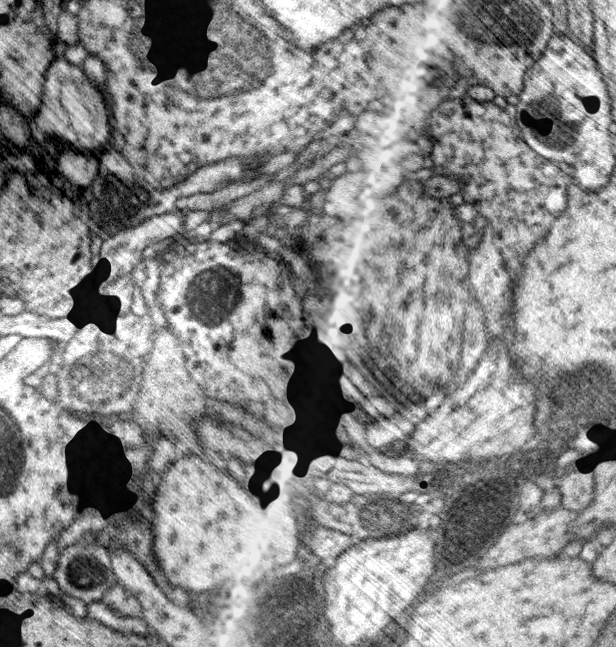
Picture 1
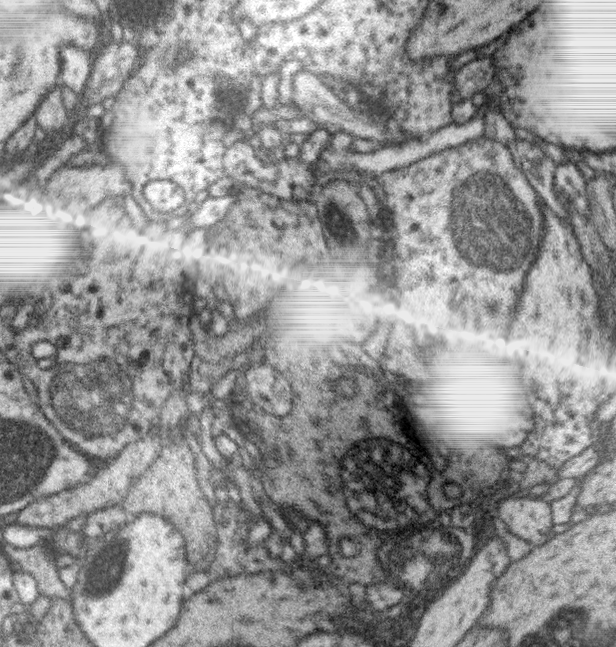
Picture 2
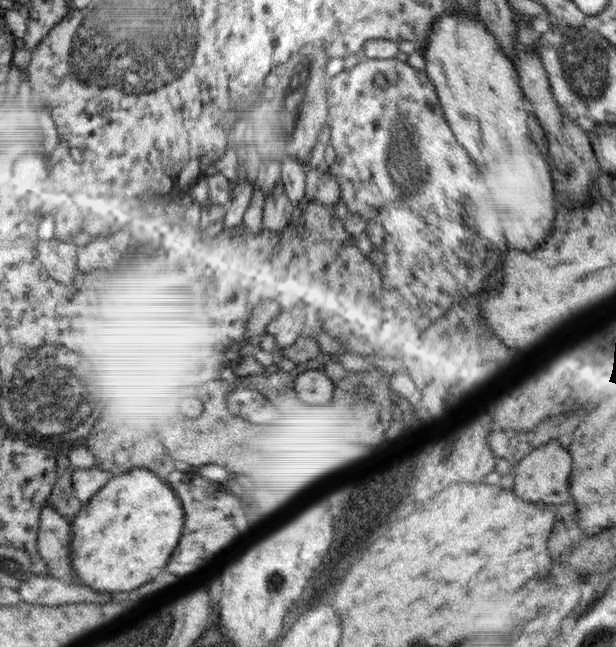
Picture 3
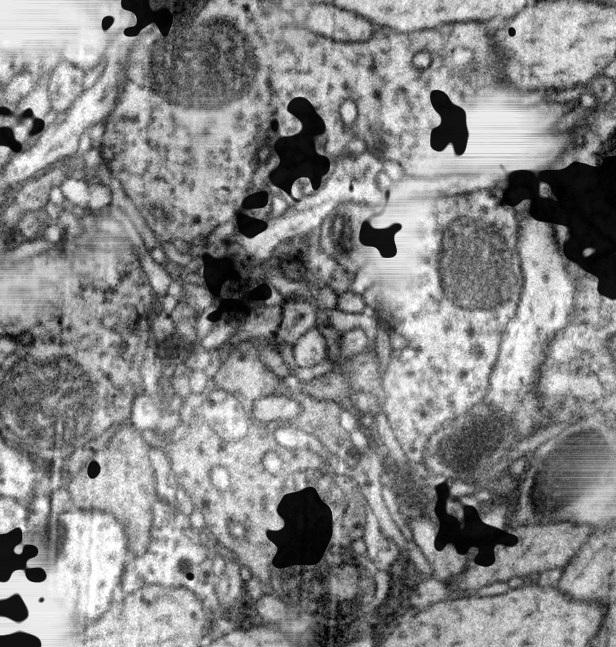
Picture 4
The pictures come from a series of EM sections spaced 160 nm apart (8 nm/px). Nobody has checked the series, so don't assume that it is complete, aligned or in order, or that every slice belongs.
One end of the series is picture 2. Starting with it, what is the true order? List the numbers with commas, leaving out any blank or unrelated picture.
2, 4, 3, 1

